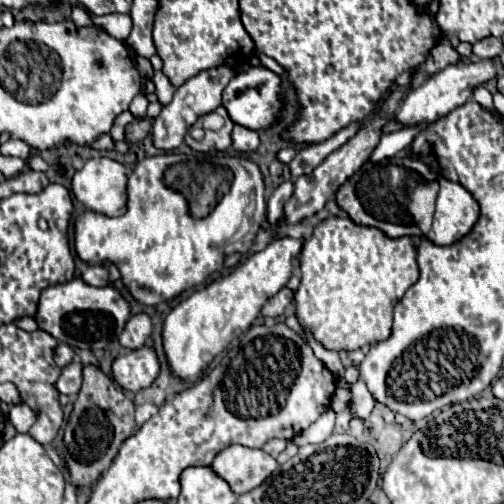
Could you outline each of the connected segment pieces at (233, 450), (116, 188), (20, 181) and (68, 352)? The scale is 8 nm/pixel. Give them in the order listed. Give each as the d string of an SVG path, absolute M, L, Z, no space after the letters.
M231 444L215 456L211 470L223 478L231 490L241 496L257 488L277 470L277 460L263 450L253 450L241 444Z
M91 158L75 172L71 190L89 210L107 216L125 212L125 168L111 158Z
M25 168L21 174L17 174L15 178L9 180L13 192L29 192L29 194L35 194L35 192L41 192L49 180L43 172L35 172L31 168Z
M61 342L61 344L57 346L57 350L55 350L55 362L57 362L57 366L63 368L63 366L67 366L71 360L73 360L73 350L71 350L67 344Z

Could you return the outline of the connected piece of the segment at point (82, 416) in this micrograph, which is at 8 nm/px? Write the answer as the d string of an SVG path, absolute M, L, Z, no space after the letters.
M97 366L83 368L83 386L77 394L73 412L65 426L65 446L67 446L65 468L69 474L69 482L75 488L93 486L99 480L99 476L111 466L123 440L137 432L133 414L135 414L133 400L129 400L107 374L103 374Z

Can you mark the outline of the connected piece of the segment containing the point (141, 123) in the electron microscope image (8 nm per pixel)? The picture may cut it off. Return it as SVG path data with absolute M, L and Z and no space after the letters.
M137 118L131 126L127 126L127 142L129 144L135 144L135 142L141 142L151 130L151 120L147 118Z

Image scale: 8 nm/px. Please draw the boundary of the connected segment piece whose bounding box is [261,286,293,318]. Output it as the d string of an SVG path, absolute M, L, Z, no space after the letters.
M287 286L281 288L271 300L267 300L267 304L261 308L261 314L263 314L263 316L271 316L271 318L281 316L281 314L285 312L285 308L289 306L291 298L293 298L293 292L291 292Z

